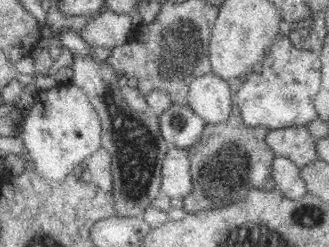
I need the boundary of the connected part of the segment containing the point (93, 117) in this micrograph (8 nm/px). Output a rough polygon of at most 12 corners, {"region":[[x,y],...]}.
{"region":[[71,83],[36,91],[21,139],[47,183],[102,147],[102,125]]}

